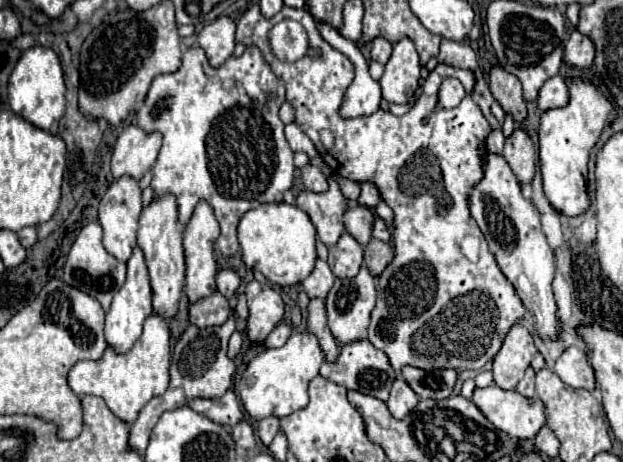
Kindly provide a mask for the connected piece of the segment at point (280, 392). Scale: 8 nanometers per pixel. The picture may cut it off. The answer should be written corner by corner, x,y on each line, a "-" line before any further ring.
294,332
288,342
280,348
268,348
258,354
246,368
240,380
240,398
246,412
260,420
268,414
284,418
294,410
300,410
308,402
308,382
318,376
320,364
324,362
324,352
318,338
312,332

